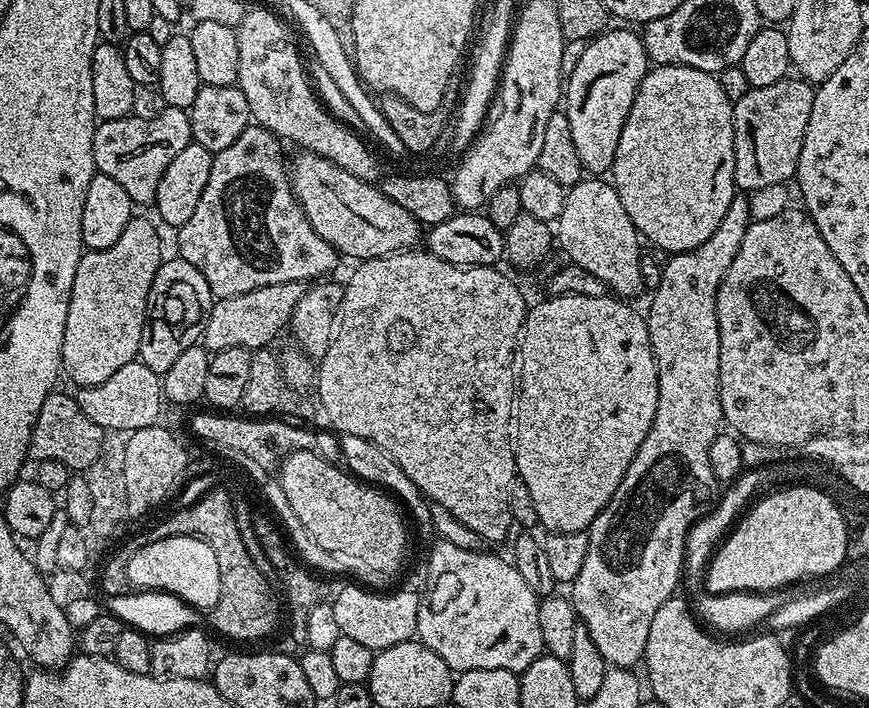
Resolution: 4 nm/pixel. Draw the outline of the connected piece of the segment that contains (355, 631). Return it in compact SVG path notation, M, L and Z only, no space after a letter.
M356 584L342 589L330 600L342 636L354 638L362 642L362 646L370 646L370 650L375 653L390 646L398 646L398 642L406 642L416 636L421 593L369 590Z

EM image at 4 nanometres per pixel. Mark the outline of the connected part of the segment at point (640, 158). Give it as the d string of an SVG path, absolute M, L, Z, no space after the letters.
M681 64L653 67L638 86L626 126L622 126L622 138L618 138L610 183L618 198L622 198L622 207L630 214L636 231L664 254L689 252L702 246L718 230L718 222L722 222L730 202L738 195L734 182L733 103L713 73Z

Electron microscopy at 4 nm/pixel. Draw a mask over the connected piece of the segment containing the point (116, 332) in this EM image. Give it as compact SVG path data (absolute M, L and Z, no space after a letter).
M140 214L122 230L114 246L83 253L74 274L66 314L60 362L63 371L80 388L106 382L126 362L140 354L142 330L148 314L148 295L162 263L160 232Z

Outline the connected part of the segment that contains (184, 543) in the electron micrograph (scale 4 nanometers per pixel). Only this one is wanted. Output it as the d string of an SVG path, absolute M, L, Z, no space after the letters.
M171 536L158 542L141 543L133 556L127 557L128 583L136 590L168 592L197 610L210 610L218 602L220 575L214 550L193 536Z

